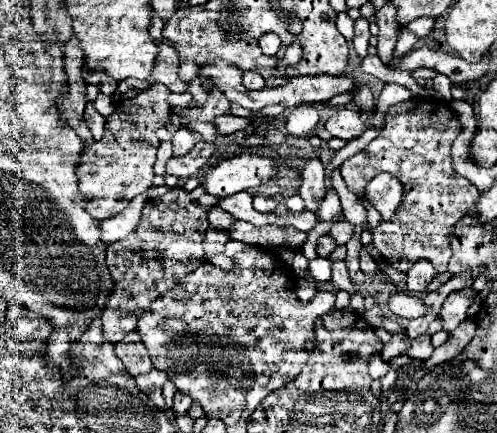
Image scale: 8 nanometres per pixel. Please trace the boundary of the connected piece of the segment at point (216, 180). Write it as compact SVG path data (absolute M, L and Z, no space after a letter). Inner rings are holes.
M237 154L233 158L221 160L203 180L203 186L209 194L219 198L251 190L267 184L273 176L277 176L277 162L271 156L263 154Z

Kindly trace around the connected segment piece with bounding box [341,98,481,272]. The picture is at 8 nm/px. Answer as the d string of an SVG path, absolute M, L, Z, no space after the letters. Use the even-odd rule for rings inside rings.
M425 98L393 104L385 120L383 132L365 150L341 164L341 176L347 188L357 196L363 196L365 184L379 172L389 172L399 178L405 186L403 202L393 220L381 222L379 228L371 230L373 244L391 266L401 268L401 260L417 262L425 258L433 262L437 272L445 272L451 258L449 232L453 232L453 224L457 224L461 216L473 210L477 196L481 196L479 190L455 174L451 166L451 138L457 138L461 124L447 102Z

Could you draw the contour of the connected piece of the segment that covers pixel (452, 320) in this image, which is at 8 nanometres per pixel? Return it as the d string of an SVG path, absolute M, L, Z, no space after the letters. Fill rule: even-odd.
M467 286L463 290L451 292L441 308L441 318L443 318L443 330L445 332L453 332L465 318L467 318L467 308L471 306L471 302L477 298L477 292Z

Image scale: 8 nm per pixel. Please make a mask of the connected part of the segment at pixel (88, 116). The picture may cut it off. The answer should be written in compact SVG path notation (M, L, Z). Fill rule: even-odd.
M87 102L85 106L85 112L83 112L83 120L87 124L87 128L91 130L93 138L101 138L103 136L103 128L105 128L105 118L93 108L93 102Z

